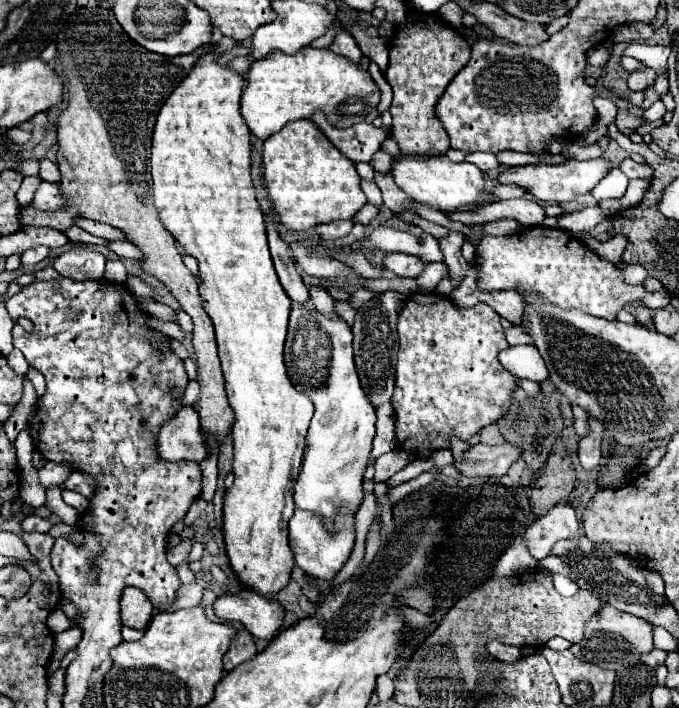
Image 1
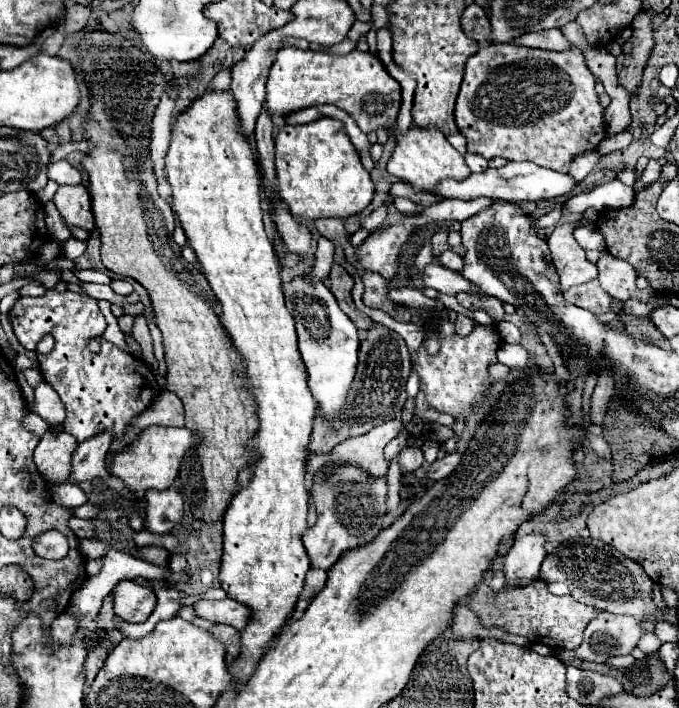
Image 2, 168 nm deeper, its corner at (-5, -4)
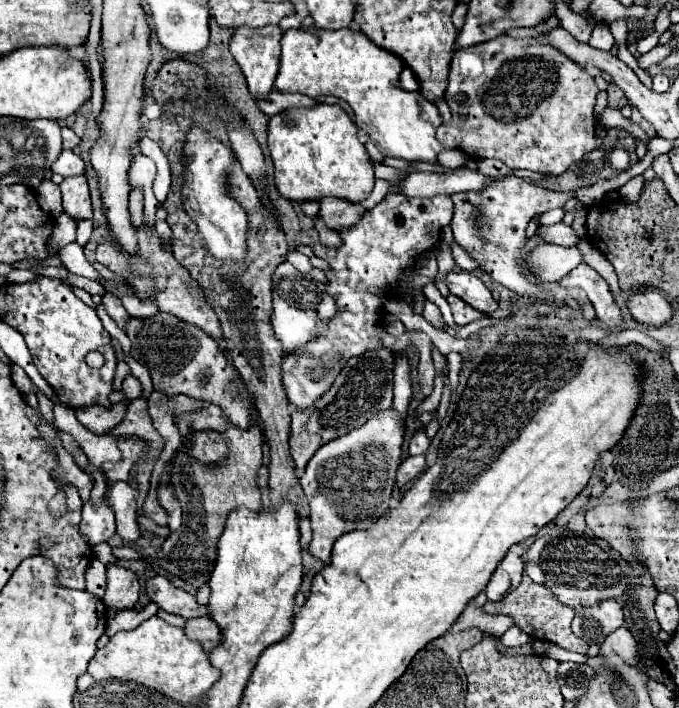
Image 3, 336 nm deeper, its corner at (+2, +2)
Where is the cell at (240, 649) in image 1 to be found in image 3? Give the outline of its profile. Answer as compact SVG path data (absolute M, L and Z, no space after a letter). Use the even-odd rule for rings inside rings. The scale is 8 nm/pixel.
M208 617L188 619L184 625L184 633L192 641L198 641L204 651L210 651L212 647L216 647L220 643L220 629L216 627L216 623L210 623Z

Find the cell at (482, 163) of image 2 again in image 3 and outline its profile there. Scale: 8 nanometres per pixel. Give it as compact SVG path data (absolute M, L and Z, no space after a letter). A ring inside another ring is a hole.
M452 149L452 151L442 151L442 153L436 157L436 161L438 161L442 167L452 167L452 169L456 169L456 167L462 167L462 165L464 165L466 155L464 155L460 149Z

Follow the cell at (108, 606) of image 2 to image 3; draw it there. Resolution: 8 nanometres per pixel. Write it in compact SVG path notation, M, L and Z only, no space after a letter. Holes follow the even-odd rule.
M92 559L92 563L86 569L86 591L102 597L104 595L104 573L106 573L106 565L100 563L98 559Z

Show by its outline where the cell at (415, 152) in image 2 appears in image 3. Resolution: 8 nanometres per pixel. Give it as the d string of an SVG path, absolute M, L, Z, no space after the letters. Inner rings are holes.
M288 29L282 37L280 71L278 71L274 87L278 91L304 93L308 97L334 95L352 107L352 111L356 115L358 129L362 129L386 157L436 163L436 155L440 151L444 151L440 147L440 143L436 141L436 129L442 125L440 111L432 101L422 97L420 91L410 93L410 91L404 91L400 87L402 69L404 69L404 63L396 53L390 53L390 51L378 47L362 31L352 31L352 29L338 29L338 31Z

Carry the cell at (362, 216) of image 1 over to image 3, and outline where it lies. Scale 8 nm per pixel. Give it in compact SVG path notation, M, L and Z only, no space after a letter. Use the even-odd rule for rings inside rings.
M320 215L314 217L314 227L316 227L316 231L320 233L320 241L322 241L324 245L328 245L328 247L338 247L338 245L342 245L340 235L338 235L336 231L328 229L328 227L322 223L322 217L320 217Z

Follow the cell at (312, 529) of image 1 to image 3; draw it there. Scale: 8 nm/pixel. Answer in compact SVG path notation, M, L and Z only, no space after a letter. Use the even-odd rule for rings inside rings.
M390 407L378 411L348 435L340 435L324 443L324 447L320 447L320 451L316 451L308 461L300 485L310 503L310 521L314 531L310 555L322 559L324 565L330 563L332 545L340 535L352 529L368 529L388 511L396 469L402 457L404 427L404 419L396 409Z

